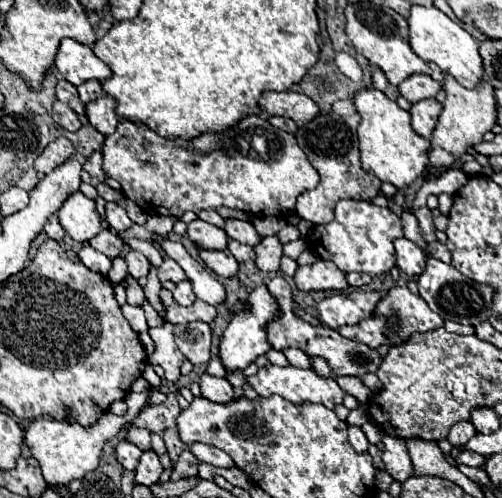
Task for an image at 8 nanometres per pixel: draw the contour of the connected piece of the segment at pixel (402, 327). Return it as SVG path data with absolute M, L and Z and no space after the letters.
M392 287L388 291L388 295L384 299L380 299L380 303L376 307L376 315L372 319L366 319L364 323L358 323L352 327L344 325L344 327L338 327L336 331L346 339L366 343L368 347L380 347L384 343L388 343L388 345L406 343L412 333L432 331L432 329L438 329L442 325L444 325L444 319L436 311L432 311L420 295L412 295L408 291L408 287Z

